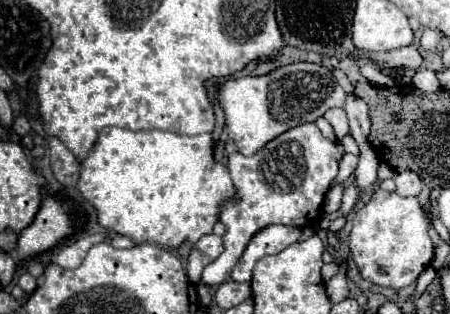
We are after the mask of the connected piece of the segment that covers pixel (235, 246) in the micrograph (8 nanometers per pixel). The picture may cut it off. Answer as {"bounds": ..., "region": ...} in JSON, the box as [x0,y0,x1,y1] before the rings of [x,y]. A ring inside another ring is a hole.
{"bounds":[201,124,345,286],"region":[[[301,124],[289,132],[271,140],[255,156],[231,154],[227,166],[233,184],[241,196],[237,204],[225,204],[221,208],[221,222],[227,226],[225,252],[211,264],[205,266],[201,282],[209,286],[219,286],[229,280],[233,266],[241,260],[249,238],[271,224],[283,226],[317,226],[321,220],[321,206],[331,182],[339,172],[339,160],[345,150],[339,140],[325,138],[315,124]]]}

